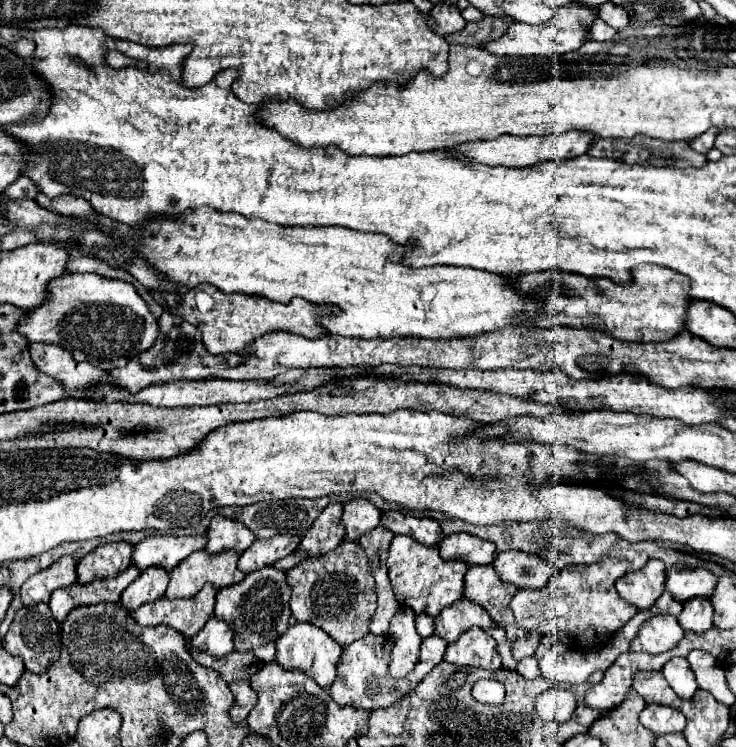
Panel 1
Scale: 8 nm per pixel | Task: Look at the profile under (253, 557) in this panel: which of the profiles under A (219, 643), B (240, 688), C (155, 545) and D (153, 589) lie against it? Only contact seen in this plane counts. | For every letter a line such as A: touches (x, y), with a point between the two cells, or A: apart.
A: apart
B: apart
C: apart
D: apart

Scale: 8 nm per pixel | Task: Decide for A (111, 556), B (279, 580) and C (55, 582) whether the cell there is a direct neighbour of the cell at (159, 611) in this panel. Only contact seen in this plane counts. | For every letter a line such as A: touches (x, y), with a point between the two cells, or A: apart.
A: apart
B: touches (214, 601)
C: apart

